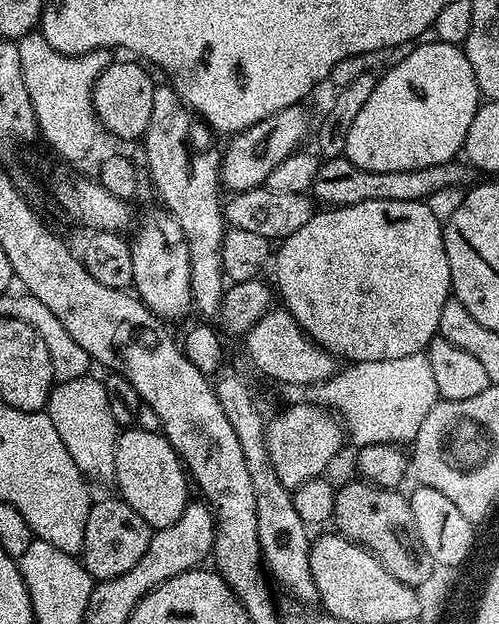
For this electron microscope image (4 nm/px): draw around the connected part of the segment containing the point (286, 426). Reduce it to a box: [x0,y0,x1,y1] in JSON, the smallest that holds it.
[266,403,345,490]

